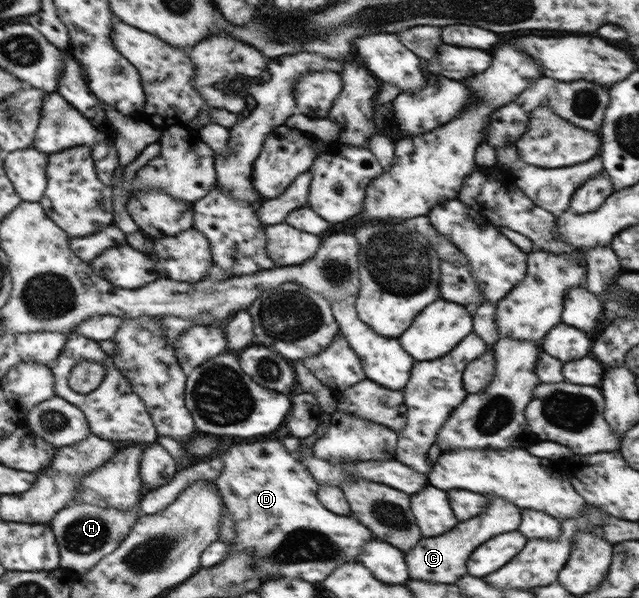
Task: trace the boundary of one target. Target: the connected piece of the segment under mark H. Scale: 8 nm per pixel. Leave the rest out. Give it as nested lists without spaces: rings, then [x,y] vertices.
[[[88,503],[64,507],[55,513],[48,525],[58,543],[59,565],[68,571],[87,572],[106,555],[115,551],[122,540],[130,534],[141,514],[137,509],[119,511],[118,509],[105,509]]]

